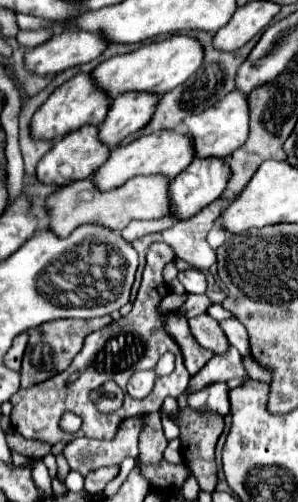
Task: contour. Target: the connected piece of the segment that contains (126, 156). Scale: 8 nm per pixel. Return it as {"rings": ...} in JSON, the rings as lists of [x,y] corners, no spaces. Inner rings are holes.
{"rings":[[[161,129],[155,131],[151,135],[143,135],[135,141],[131,141],[125,147],[115,147],[111,151],[111,157],[107,159],[107,163],[103,167],[99,167],[93,175],[97,187],[101,191],[109,191],[115,189],[119,185],[123,185],[127,179],[135,177],[135,175],[167,175],[167,177],[177,177],[181,171],[187,169],[187,165],[195,159],[195,149],[193,149],[193,139],[187,133],[179,133],[175,129]]]}

